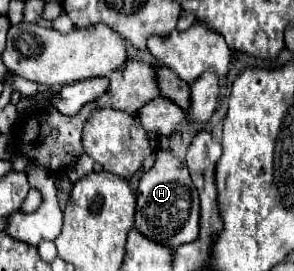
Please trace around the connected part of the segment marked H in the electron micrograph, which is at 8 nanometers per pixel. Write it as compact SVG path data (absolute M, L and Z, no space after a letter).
M157 152L155 156L157 156L155 166L147 170L139 180L135 230L161 246L175 250L199 238L201 226L199 194L191 182L187 166L177 156L173 156L171 152Z

